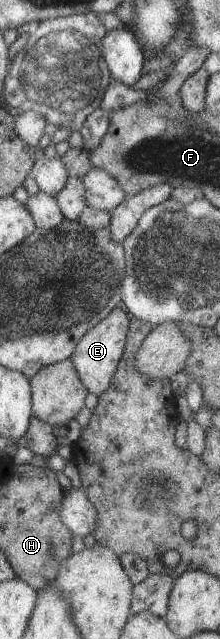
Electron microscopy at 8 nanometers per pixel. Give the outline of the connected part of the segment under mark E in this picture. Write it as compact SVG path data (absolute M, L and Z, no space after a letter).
M116 307L104 319L87 329L76 342L69 358L87 393L94 393L98 397L110 385L110 380L123 354L129 328L129 316L123 307Z

